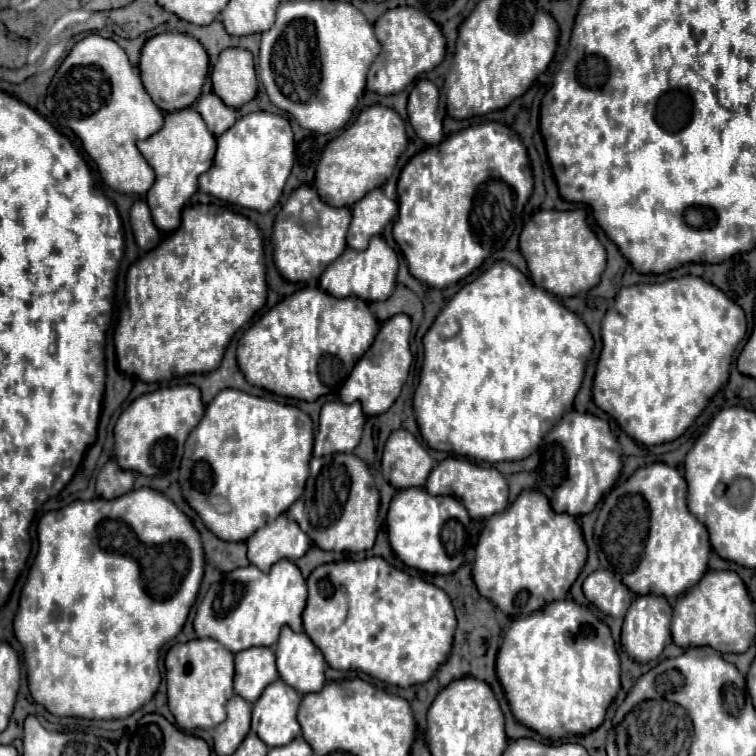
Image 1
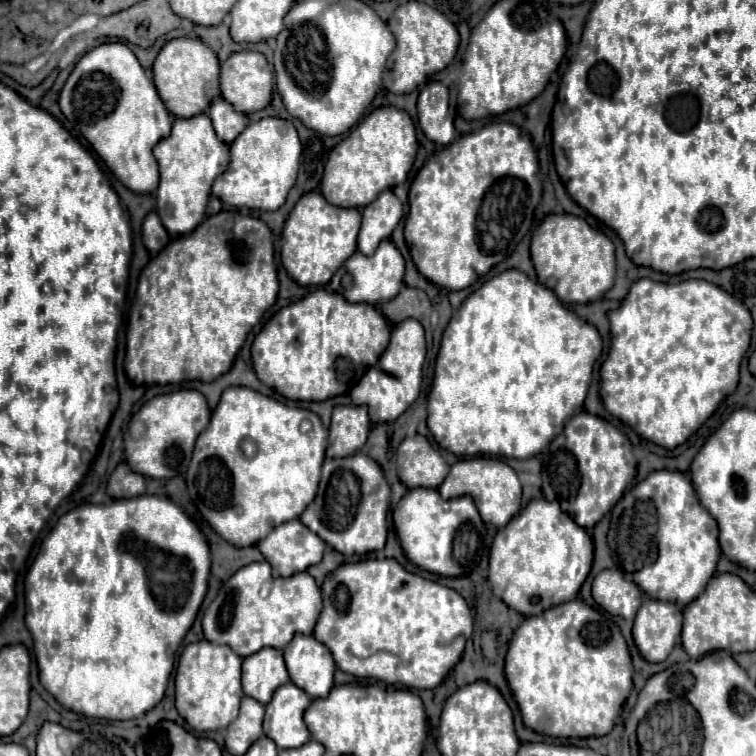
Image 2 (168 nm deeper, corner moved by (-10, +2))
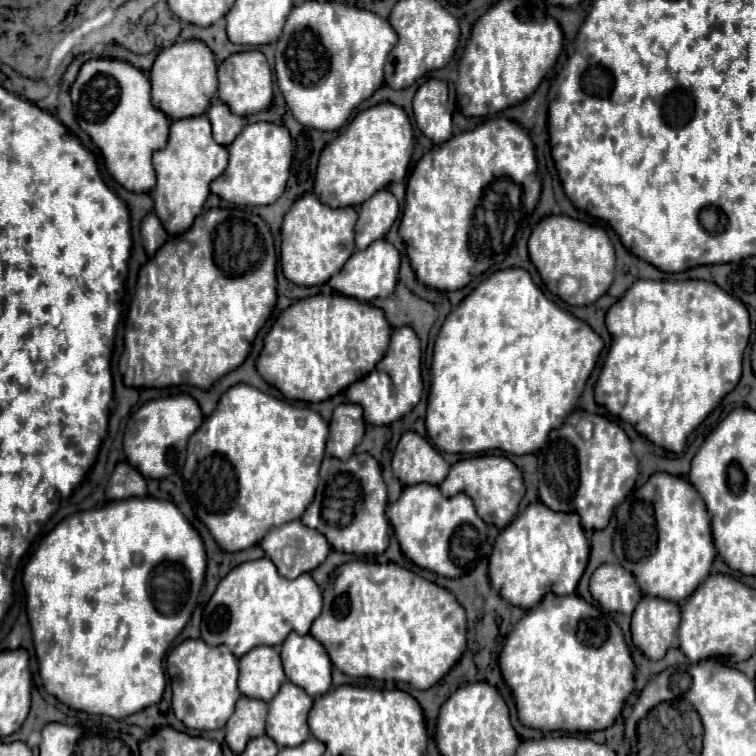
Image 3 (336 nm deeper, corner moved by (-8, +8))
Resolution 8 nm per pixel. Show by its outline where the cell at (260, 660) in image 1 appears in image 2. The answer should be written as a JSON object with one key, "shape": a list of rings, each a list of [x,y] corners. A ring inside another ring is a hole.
{"shape":[[[262,648],[242,662],[242,688],[244,694],[268,704],[274,690],[288,682],[288,670],[282,658],[282,650]]]}

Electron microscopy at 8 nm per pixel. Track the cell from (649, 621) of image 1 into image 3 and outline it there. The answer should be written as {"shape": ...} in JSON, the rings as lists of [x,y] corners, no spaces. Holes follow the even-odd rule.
{"shape":[[[644,596],[632,614],[632,642],[650,660],[660,660],[670,648],[678,624],[680,608],[674,602]]]}

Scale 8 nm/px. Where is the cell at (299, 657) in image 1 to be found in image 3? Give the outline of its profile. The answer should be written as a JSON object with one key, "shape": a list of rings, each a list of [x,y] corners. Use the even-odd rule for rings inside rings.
{"shape":[[[290,632],[282,648],[282,664],[286,678],[304,688],[310,696],[322,696],[330,688],[332,664],[324,646],[310,634],[300,636]]]}

